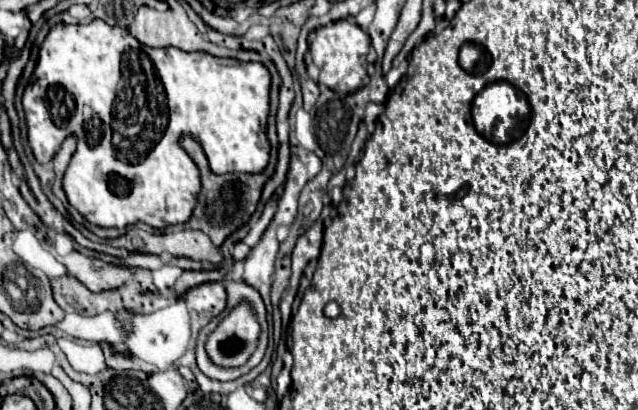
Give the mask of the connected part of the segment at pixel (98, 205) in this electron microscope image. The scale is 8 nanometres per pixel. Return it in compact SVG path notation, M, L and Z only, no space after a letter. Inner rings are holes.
M93 19L87 25L67 25L67 23L55 23L51 27L51 31L47 33L43 47L39 51L39 59L35 63L33 75L29 79L29 85L25 87L23 93L23 111L25 111L25 121L29 127L29 145L31 151L35 155L35 159L39 163L49 163L53 159L53 155L57 153L57 149L61 147L63 139L69 135L77 137L77 151L65 171L63 177L63 189L67 193L69 203L93 225L99 227L127 227L133 225L137 221L143 221L151 227L167 227L167 225L177 225L177 223L185 223L191 217L191 211L197 202L197 195L201 189L201 181L199 181L199 171L197 165L191 161L191 157L183 151L181 147L181 137L183 135L191 135L205 151L205 155L209 157L211 163L211 171L217 175L223 173L259 173L267 167L269 163L269 141L265 135L265 125L267 125L267 115L269 115L269 71L263 63L243 63L237 59L219 59L213 57L209 53L187 53L181 51L177 47L165 47L165 49L153 49L147 47L143 43L139 43L135 37L131 37L131 33L127 31L127 27L119 27L119 25L107 25L101 19Z

